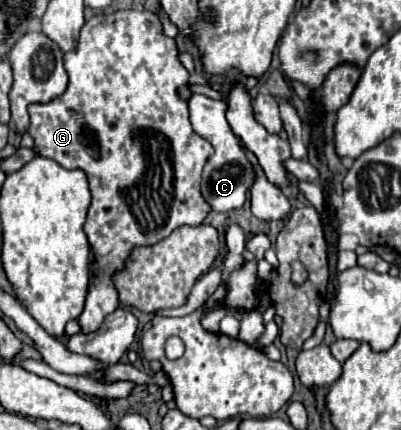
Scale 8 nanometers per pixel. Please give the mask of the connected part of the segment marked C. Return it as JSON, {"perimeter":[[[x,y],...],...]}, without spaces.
{"perimeter":[[[192,94],[190,102],[190,120],[194,126],[194,132],[200,134],[202,138],[206,138],[212,148],[214,154],[210,156],[210,160],[204,166],[204,174],[202,174],[202,196],[204,200],[210,204],[210,208],[214,212],[228,212],[234,208],[242,208],[246,202],[246,194],[250,192],[256,172],[252,168],[252,164],[248,162],[242,146],[238,144],[238,138],[234,136],[234,132],[230,132],[230,126],[226,122],[226,110],[228,104],[224,100],[212,100],[208,96],[200,96],[200,94]]]}

